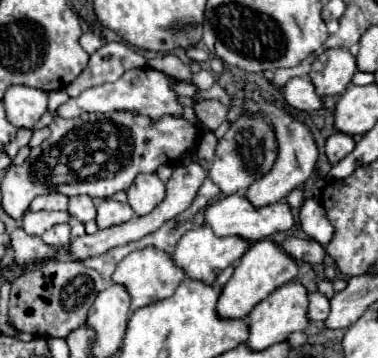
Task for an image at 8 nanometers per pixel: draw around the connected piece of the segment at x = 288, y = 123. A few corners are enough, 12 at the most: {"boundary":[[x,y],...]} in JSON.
{"boundary":[[246,103],[276,129],[276,165],[246,197],[270,205],[314,171],[310,127],[272,103]]}

